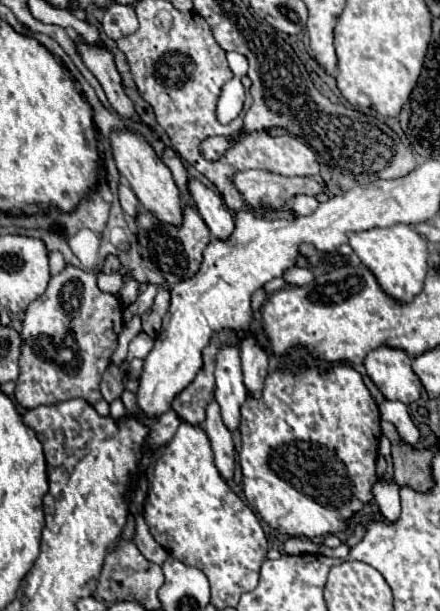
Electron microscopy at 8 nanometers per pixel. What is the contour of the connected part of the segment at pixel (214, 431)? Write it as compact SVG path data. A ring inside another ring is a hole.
M217 401L209 403L207 419L205 419L203 429L205 429L205 433L207 433L209 441L211 441L215 467L219 469L223 479L231 479L233 473L235 473L235 447L233 447L231 433L227 431L227 427L221 421L221 413L219 413Z

